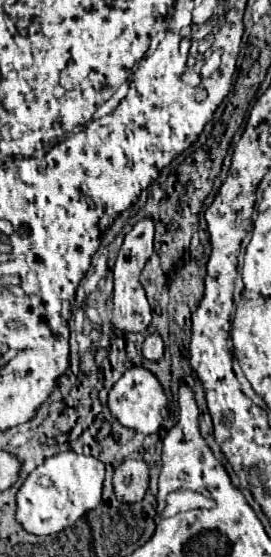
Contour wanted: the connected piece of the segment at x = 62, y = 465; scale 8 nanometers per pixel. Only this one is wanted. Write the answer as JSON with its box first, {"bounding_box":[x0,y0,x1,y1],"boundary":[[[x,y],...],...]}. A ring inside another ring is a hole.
{"bounding_box":[17,451,105,535],"boundary":[[[65,451],[43,461],[17,491],[17,521],[33,535],[51,535],[67,529],[101,503],[105,465],[91,455]]]}

